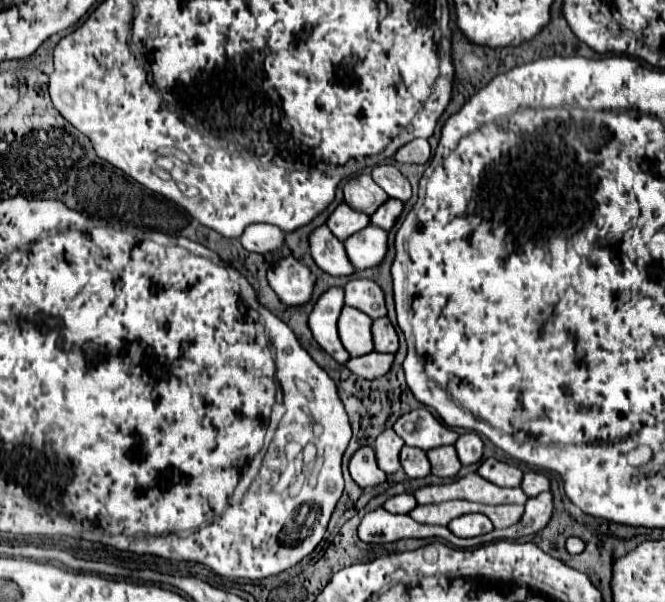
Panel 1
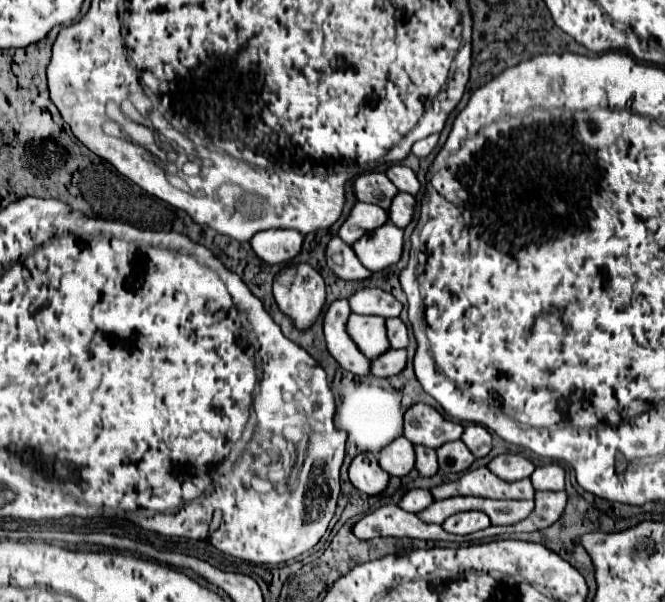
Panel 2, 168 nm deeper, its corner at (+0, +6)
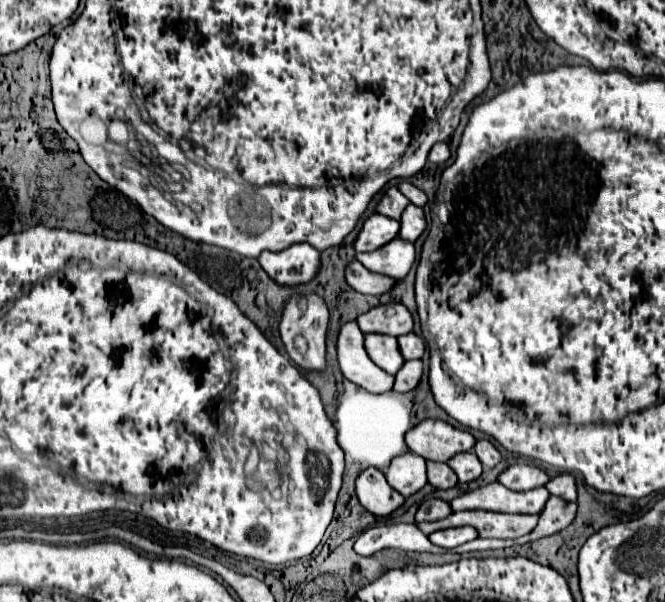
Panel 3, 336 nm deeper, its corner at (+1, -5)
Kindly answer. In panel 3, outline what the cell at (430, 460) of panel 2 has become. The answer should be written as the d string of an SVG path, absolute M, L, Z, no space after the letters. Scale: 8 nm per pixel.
M428 462L428 482L440 490L446 490L446 488L454 488L458 484L458 476L448 464Z

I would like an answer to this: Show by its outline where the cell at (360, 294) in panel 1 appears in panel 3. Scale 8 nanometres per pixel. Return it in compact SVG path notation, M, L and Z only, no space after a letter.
M380 304L376 308L370 308L368 312L358 316L358 326L362 332L374 332L374 334L386 334L386 336L404 336L410 334L414 328L414 320L410 310L400 304Z

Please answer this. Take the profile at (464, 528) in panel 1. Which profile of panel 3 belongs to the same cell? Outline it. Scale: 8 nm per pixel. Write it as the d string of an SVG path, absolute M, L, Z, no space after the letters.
M460 526L460 528L438 530L438 532L430 534L428 538L430 538L430 542L436 544L436 546L442 546L442 548L446 548L446 550L452 550L452 548L456 548L456 546L460 546L460 544L466 544L466 542L478 538L478 532L476 532L474 528L470 528L470 526Z

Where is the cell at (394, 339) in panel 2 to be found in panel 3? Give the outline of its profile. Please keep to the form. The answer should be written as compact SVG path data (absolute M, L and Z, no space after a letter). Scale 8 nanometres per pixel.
M406 334L406 336L400 336L398 338L398 344L400 344L400 352L404 356L404 360L412 360L412 358L422 358L424 356L424 340L416 334Z

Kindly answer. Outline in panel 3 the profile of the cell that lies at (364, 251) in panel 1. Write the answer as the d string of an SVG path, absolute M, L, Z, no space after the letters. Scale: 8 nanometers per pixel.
M396 238L374 252L358 254L356 260L362 262L372 272L402 280L410 272L412 264L416 260L416 248L412 242Z

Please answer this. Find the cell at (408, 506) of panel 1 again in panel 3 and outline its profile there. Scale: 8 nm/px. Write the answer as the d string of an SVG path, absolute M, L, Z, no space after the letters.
M430 498L424 500L422 506L416 512L416 522L432 522L432 520L442 520L448 514L452 514L452 508L446 500L438 500L438 498Z

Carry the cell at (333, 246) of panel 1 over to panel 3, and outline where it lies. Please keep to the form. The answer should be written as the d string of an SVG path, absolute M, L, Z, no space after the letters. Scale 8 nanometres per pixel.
M354 260L346 268L346 280L360 294L372 294L372 296L386 294L396 284L396 280L390 276L382 276L382 274L374 274L366 270L358 260Z

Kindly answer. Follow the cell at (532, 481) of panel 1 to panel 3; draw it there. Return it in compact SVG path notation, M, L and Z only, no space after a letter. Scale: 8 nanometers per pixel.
M558 474L556 478L552 478L546 484L546 488L550 490L550 494L560 496L560 498L564 498L568 502L574 502L576 496L578 496L578 492L576 492L576 480L574 480L572 474Z

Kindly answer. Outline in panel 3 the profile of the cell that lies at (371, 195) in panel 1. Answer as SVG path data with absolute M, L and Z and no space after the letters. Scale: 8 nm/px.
M392 186L392 188L388 188L386 194L382 196L380 204L376 206L376 212L378 212L378 214L384 214L384 216L388 216L388 218L400 220L402 212L404 212L404 208L406 208L408 204L410 204L410 200L408 200L396 186Z

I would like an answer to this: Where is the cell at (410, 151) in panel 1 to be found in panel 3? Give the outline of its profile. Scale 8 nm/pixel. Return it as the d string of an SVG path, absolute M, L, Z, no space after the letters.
M438 142L438 144L434 144L434 148L430 150L430 156L428 156L428 160L430 160L430 162L438 162L438 164L446 162L448 158L450 158L448 142Z

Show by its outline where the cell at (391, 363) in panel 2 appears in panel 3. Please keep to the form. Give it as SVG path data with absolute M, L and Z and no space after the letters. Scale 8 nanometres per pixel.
M408 360L400 368L400 372L396 374L394 390L396 392L410 392L410 390L414 390L420 384L420 380L422 380L422 370L424 370L422 360Z

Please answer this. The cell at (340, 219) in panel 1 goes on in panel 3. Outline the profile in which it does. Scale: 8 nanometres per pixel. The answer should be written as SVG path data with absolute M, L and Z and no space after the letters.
M372 214L364 226L362 232L358 234L358 240L354 244L356 252L372 252L378 250L380 246L388 244L390 240L394 240L400 232L400 222L386 218L382 214Z

